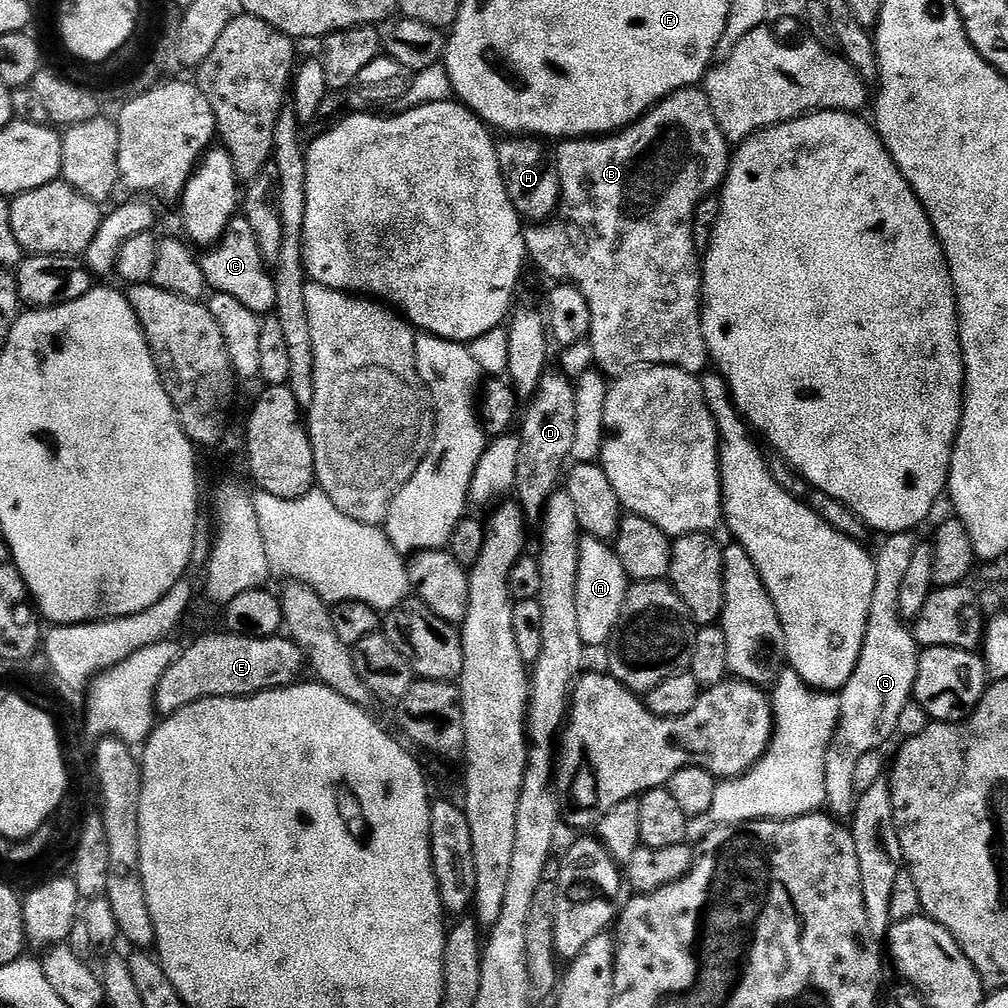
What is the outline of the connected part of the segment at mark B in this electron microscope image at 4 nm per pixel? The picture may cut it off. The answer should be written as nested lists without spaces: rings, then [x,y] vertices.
[[[693,86],[683,88],[674,94],[670,94],[665,100],[659,102],[648,111],[641,120],[635,120],[628,127],[620,129],[606,136],[597,136],[595,138],[581,138],[578,140],[565,140],[557,143],[554,148],[554,159],[556,161],[556,169],[558,170],[558,178],[560,179],[560,207],[558,214],[553,216],[551,220],[535,226],[528,226],[524,229],[524,251],[527,259],[532,260],[552,279],[552,282],[563,282],[565,284],[573,284],[578,290],[582,290],[582,298],[586,298],[586,302],[590,306],[590,334],[587,343],[592,344],[592,356],[596,359],[595,367],[603,372],[605,377],[615,378],[624,375],[625,372],[647,366],[650,364],[665,364],[666,366],[674,366],[678,370],[686,370],[693,374],[700,374],[705,371],[704,367],[709,367],[710,357],[708,347],[704,341],[704,331],[702,330],[702,322],[700,321],[700,313],[702,311],[702,260],[694,248],[694,238],[692,237],[692,223],[694,223],[694,214],[698,210],[698,206],[704,200],[704,197],[711,196],[723,185],[724,178],[728,174],[728,165],[730,163],[730,142],[722,134],[722,130],[718,126],[718,122],[714,118],[714,110],[710,110],[710,102],[706,98],[706,94],[699,87]]]

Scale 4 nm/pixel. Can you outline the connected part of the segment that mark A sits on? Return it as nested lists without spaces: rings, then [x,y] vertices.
[[[584,536],[580,542],[578,558],[578,634],[582,634],[585,646],[592,644],[607,645],[620,621],[622,606],[628,597],[630,581],[615,547],[611,543],[596,540],[593,536]]]

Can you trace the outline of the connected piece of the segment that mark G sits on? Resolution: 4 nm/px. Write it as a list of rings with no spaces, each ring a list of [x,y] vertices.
[[[894,532],[880,549],[875,549],[876,581],[870,598],[870,614],[862,654],[854,666],[854,674],[839,689],[842,702],[840,725],[836,727],[830,750],[826,754],[826,808],[833,817],[851,817],[858,799],[854,786],[854,770],[862,754],[883,749],[891,736],[897,735],[896,727],[902,710],[910,703],[916,687],[921,647],[912,636],[912,629],[900,615],[898,594],[918,540],[912,532]]]

